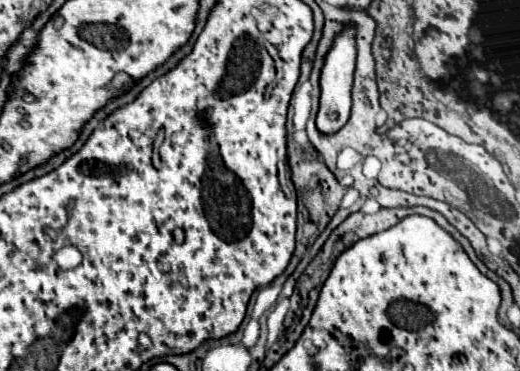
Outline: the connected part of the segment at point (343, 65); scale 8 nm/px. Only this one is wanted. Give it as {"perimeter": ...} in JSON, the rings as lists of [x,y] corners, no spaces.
{"perimeter":[[[346,27],[334,41],[332,49],[326,55],[326,63],[322,67],[322,75],[320,75],[320,109],[316,115],[316,127],[320,133],[324,135],[332,135],[336,131],[340,131],[348,117],[350,117],[350,89],[352,89],[352,73],[354,73],[354,63],[356,63],[356,41],[354,41],[354,27]]]}

